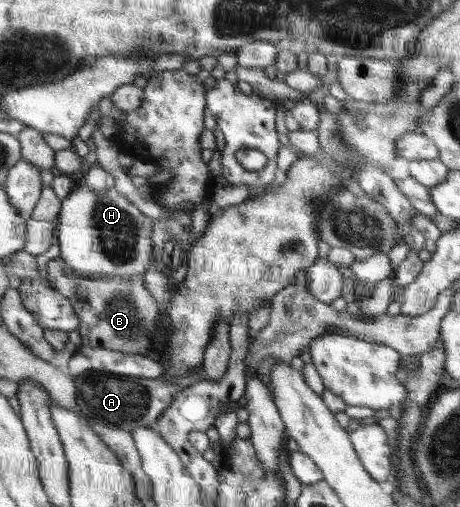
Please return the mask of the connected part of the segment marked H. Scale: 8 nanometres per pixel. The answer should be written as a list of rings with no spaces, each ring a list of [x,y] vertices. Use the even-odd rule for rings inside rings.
[[[77,186],[61,203],[57,218],[60,258],[79,279],[101,277],[136,277],[151,267],[153,252],[152,231],[154,218],[143,215],[116,188],[93,190]]]

